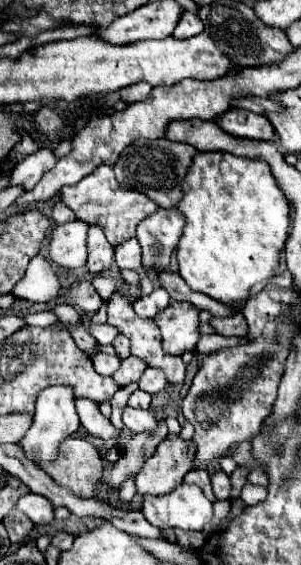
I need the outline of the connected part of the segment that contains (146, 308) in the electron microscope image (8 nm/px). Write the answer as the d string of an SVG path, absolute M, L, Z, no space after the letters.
M157 287L151 295L141 295L133 307L135 313L139 313L139 317L155 317L161 309L165 309L165 305L169 303L169 293L163 287Z

